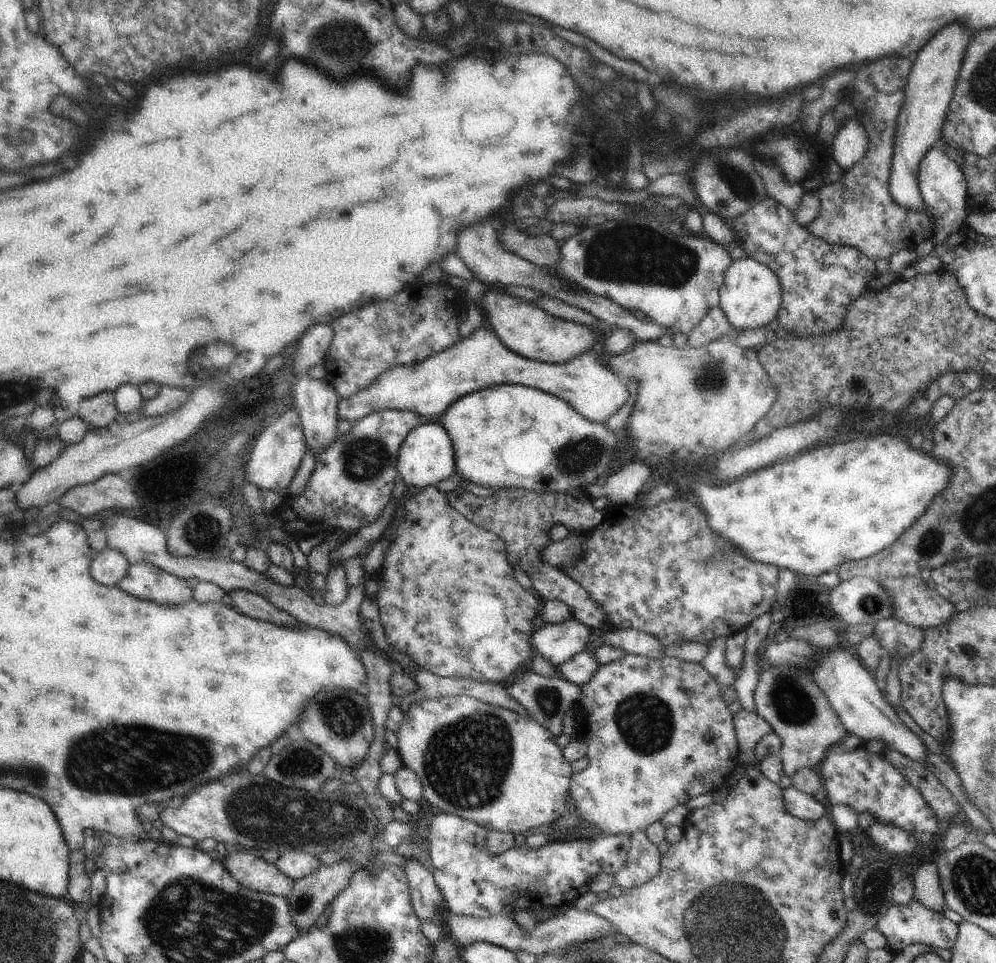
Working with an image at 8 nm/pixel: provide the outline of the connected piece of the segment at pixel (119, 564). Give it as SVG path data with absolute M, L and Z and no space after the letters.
M104 547L94 555L90 563L90 570L96 582L106 584L106 586L120 586L122 580L128 576L129 565L122 552Z

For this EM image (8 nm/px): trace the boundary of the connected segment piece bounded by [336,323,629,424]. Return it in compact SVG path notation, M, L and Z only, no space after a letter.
M483 323L472 334L461 338L452 348L430 356L430 358L426 358L419 364L404 364L404 366L390 368L389 371L378 376L368 388L362 389L355 396L350 396L350 398L340 399L336 408L336 418L338 422L349 421L355 423L373 412L386 409L414 412L414 414L419 414L424 420L432 417L437 418L444 414L446 408L450 408L451 404L454 404L462 396L482 390L482 388L488 388L488 386L496 386L496 384L534 386L538 390L544 390L548 394L554 394L554 396L562 398L580 416L584 416L590 422L600 422L600 424L608 422L628 402L629 397L628 388L624 381L620 380L610 368L606 368L604 364L598 362L596 350L590 348L576 358L563 363L545 363L532 360L506 348L494 334L494 331L490 330L490 327Z

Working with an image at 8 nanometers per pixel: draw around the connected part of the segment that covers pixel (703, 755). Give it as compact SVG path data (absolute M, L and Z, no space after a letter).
M626 655L608 664L600 665L586 684L578 686L577 700L574 703L574 706L578 706L575 716L580 719L576 724L577 738L584 740L590 761L586 769L572 775L569 786L570 798L574 800L582 822L607 835L624 833L631 835L633 832L644 832L654 822L662 820L676 806L684 805L690 799L702 794L716 792L729 784L737 764L738 742L736 742L733 715L724 704L721 691L722 688L701 663L683 661L678 657L651 659L643 655Z

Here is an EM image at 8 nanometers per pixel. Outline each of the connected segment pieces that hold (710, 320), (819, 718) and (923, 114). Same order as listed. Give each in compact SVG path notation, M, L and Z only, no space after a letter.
M719 306L712 308L700 321L700 324L688 335L687 344L692 348L702 348L722 338L731 328L732 324L730 324L722 309Z
M796 662L762 666L753 697L756 713L772 726L782 741L779 757L789 778L794 778L802 768L818 770L828 751L841 744L838 740L848 734L847 728L838 724L841 720L826 694L812 680L812 672L808 668L798 668Z
M956 22L946 26L942 32L938 32L916 56L916 64L912 68L912 74L906 86L906 100L898 117L894 150L890 158L890 194L892 200L906 210L916 210L916 212L926 210L917 185L919 164L926 152L940 143L958 68L962 64L962 56L968 42L970 42L970 34L962 30L962 26Z

